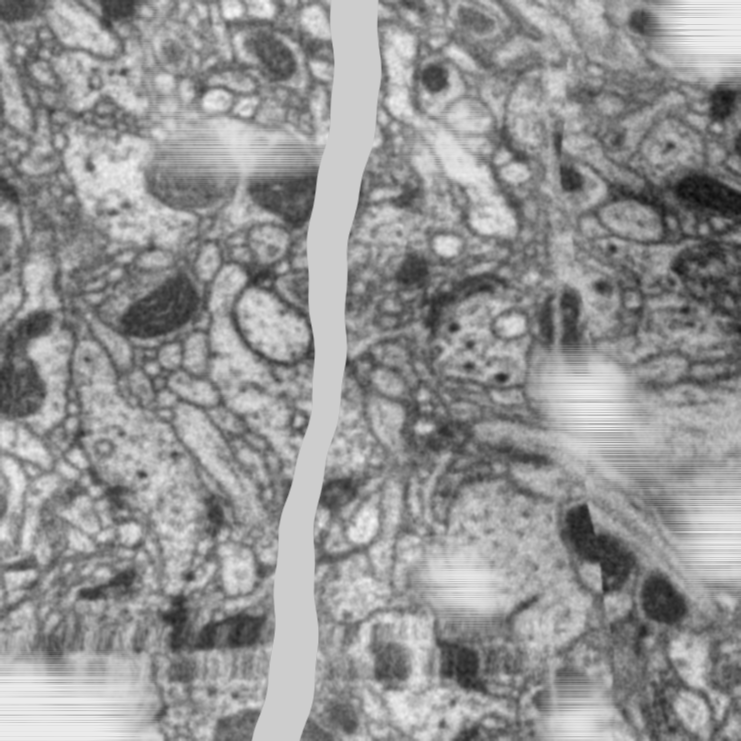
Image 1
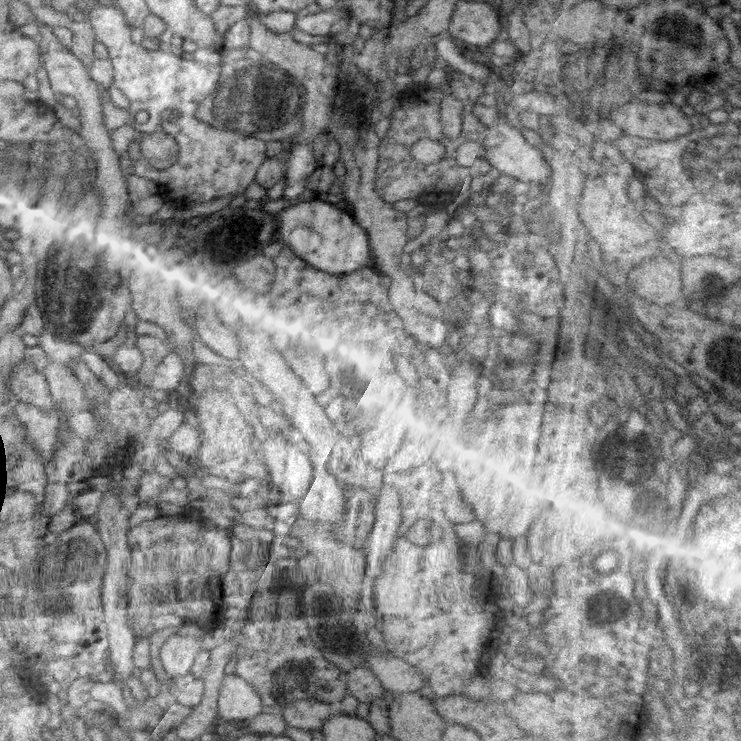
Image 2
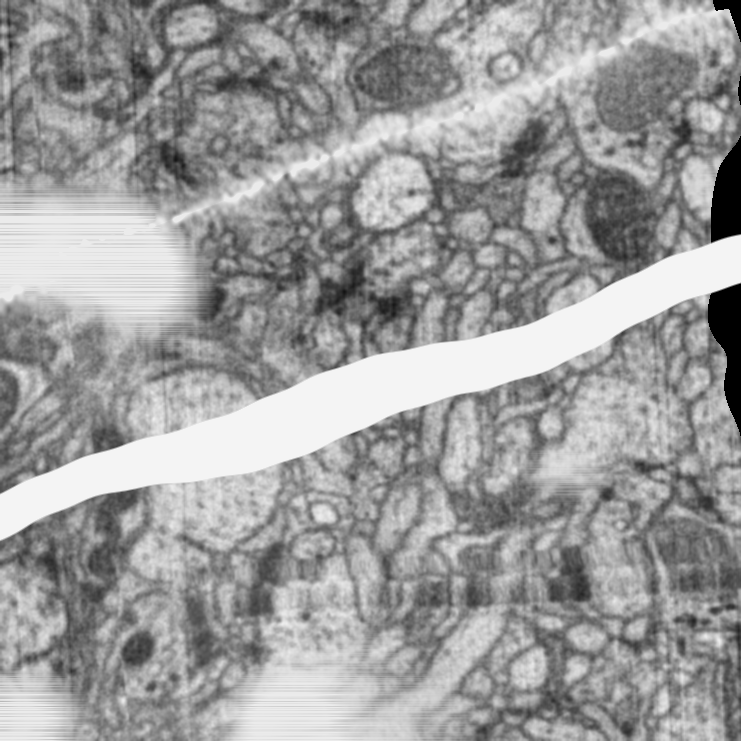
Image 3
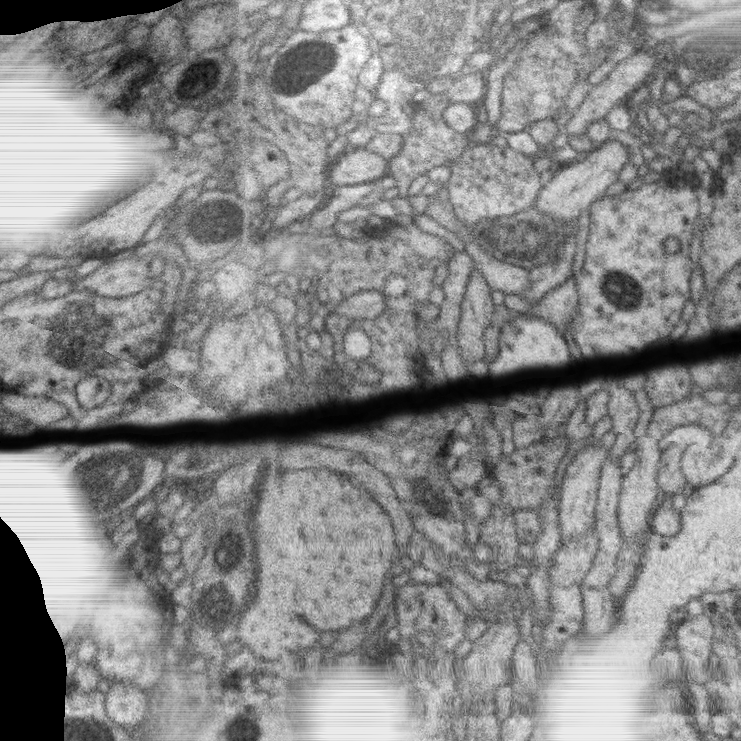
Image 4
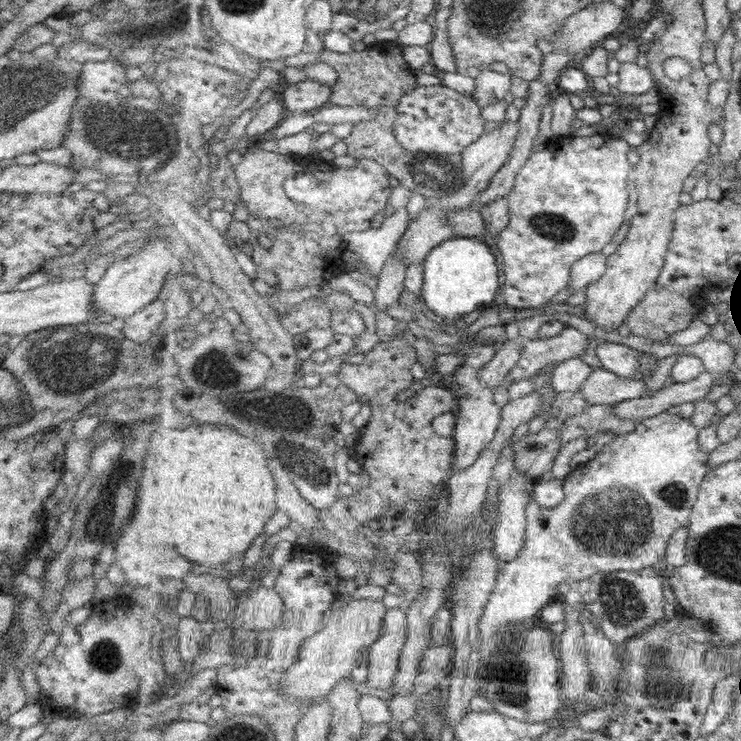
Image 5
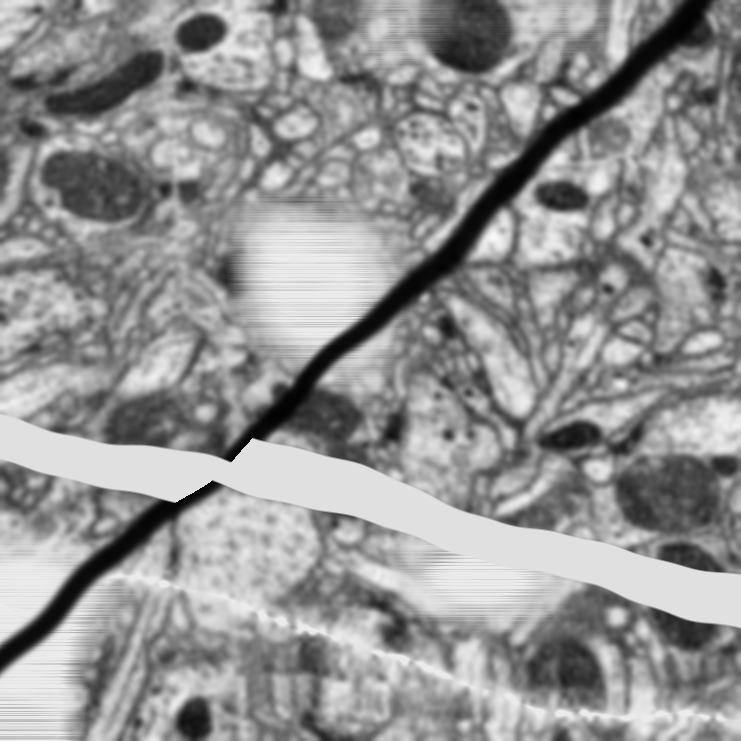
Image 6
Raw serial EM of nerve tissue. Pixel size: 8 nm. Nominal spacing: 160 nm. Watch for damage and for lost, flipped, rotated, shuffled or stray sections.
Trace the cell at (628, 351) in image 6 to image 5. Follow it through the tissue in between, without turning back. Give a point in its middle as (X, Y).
(569, 378)

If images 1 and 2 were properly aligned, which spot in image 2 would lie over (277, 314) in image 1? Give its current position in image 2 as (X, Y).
(341, 236)

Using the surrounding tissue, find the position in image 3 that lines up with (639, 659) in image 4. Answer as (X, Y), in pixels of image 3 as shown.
(530, 549)

